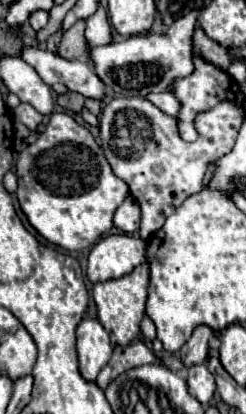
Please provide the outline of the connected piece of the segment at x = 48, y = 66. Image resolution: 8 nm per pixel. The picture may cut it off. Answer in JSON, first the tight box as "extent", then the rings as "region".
{"extent":[22,46,104,98],"region":[[[24,46],[22,60],[28,62],[48,86],[62,82],[68,90],[84,94],[86,98],[104,98],[104,84],[88,62],[64,60],[58,54],[36,46]]]}

